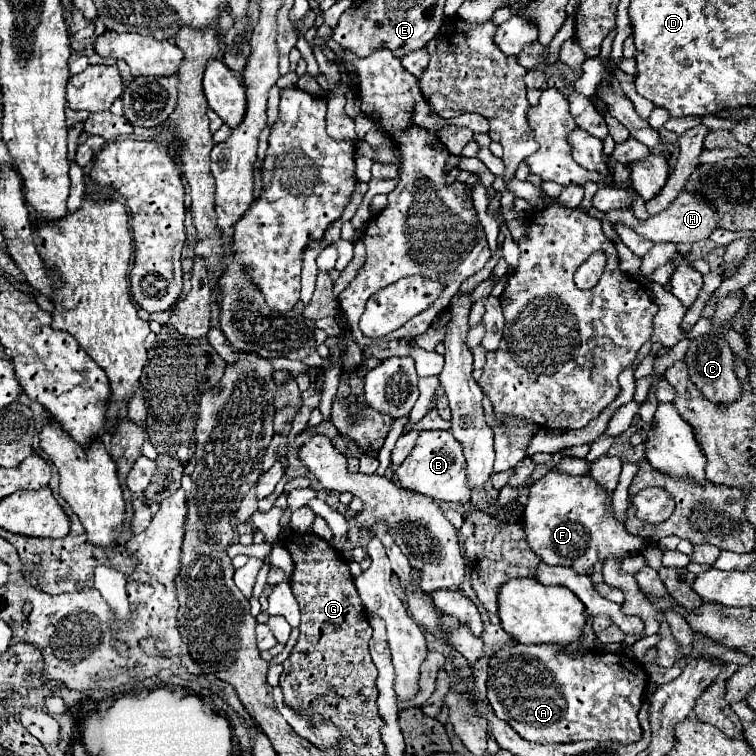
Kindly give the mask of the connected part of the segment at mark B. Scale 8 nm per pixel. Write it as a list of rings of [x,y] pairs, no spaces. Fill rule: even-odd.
[[[421,431],[415,449],[399,465],[397,481],[403,489],[433,497],[437,501],[459,503],[465,509],[465,517],[471,513],[471,489],[467,487],[467,465],[461,451],[461,443],[453,439],[451,431]]]

